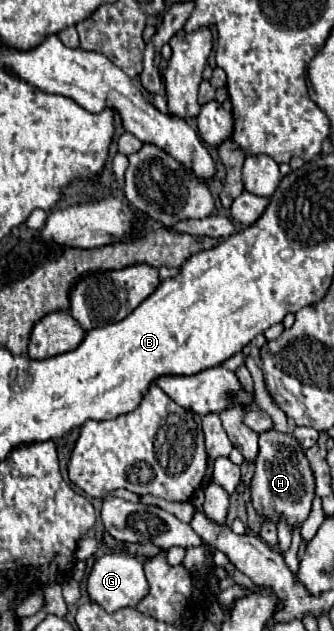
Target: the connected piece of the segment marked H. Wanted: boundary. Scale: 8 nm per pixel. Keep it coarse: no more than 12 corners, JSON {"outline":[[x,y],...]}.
{"outline":[[260,434],[258,514],[300,526],[314,476],[294,436]]}

